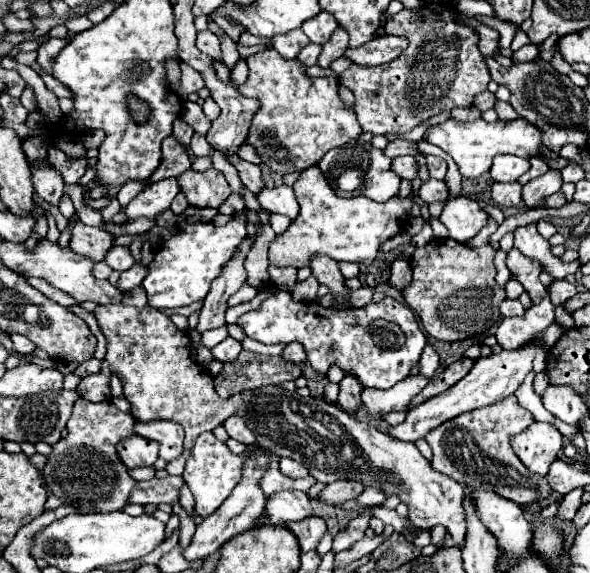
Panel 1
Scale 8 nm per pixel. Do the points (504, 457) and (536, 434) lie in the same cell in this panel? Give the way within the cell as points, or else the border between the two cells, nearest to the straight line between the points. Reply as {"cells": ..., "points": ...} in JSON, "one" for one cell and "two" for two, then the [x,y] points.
{"cells":"two","points":[[535,422],[526,431],[514,436],[511,439],[511,445],[521,463],[533,475],[547,476]]}

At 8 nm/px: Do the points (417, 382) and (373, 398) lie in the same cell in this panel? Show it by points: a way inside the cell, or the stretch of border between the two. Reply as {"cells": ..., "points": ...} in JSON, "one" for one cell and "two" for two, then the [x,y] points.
{"cells":"one","points":[[395,398]]}

